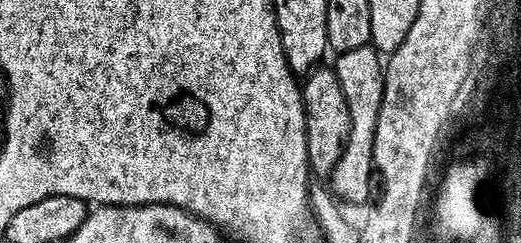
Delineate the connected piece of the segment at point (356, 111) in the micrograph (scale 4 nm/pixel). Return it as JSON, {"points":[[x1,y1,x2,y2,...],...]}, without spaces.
{"points":[[373,44,356,47,353,51,344,51,333,59,335,61,332,62,332,68,340,83,340,91,344,91,344,99,348,99,348,115,352,119,352,127,348,135,348,143,344,147,344,155,340,155,340,163,336,163,328,178,328,188,339,202,351,201,354,205,362,205,366,200,369,202,372,197,370,173,372,177,374,136,386,78,384,61]]}

